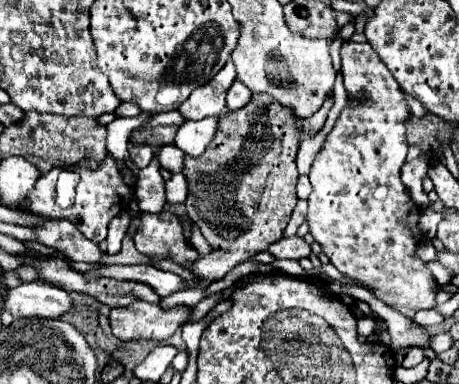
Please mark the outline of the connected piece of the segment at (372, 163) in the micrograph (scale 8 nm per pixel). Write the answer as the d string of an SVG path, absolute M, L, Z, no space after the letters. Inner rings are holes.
M344 42L340 56L348 96L364 96L368 100L364 108L344 108L336 120L334 130L326 136L326 142L310 170L312 194L308 196L306 222L314 240L324 248L324 254L342 274L358 280L360 284L370 288L376 294L376 298L380 298L384 304L412 318L416 310L432 308L436 304L434 298L438 292L438 284L432 272L424 266L424 262L414 258L416 244L422 242L422 234L418 230L420 208L414 208L414 202L410 200L400 180L400 168L408 152L404 120L410 116L410 106L404 100L404 94L400 92L396 78L380 60L380 56L372 50L370 44Z

